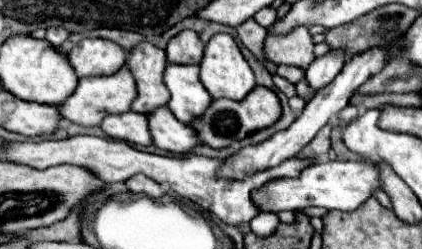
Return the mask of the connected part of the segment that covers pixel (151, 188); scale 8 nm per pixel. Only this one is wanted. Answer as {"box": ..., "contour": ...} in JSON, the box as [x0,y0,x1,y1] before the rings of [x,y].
{"box":[125,175,165,199],"contour":[[[145,175],[129,177],[129,181],[125,185],[127,185],[127,189],[131,193],[145,193],[147,197],[153,197],[153,199],[157,199],[157,197],[161,197],[165,193],[163,187],[159,187],[159,183],[155,183],[153,179],[149,179]]]}

